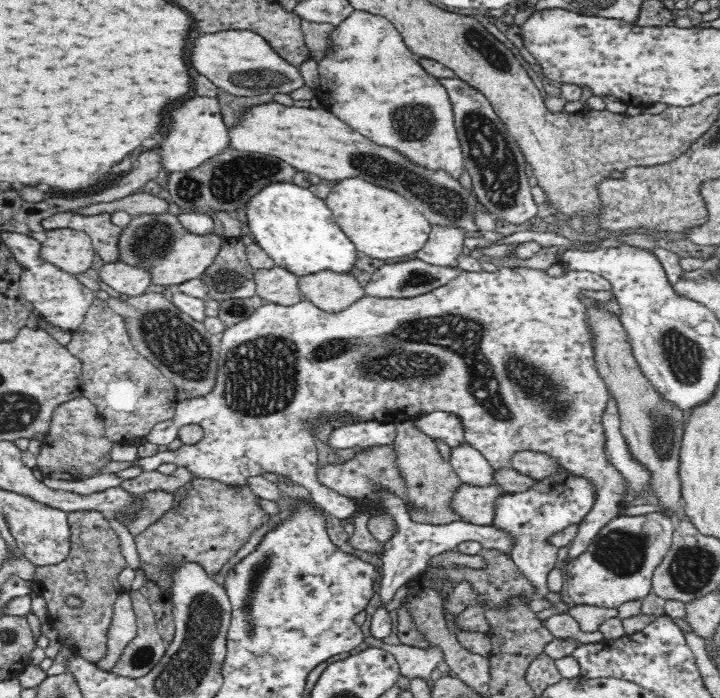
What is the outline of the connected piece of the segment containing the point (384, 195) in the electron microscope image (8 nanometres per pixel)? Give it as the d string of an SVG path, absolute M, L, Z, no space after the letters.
M345 178L329 189L325 199L336 224L360 250L373 259L412 258L428 240L430 221L408 199L383 186L361 178Z

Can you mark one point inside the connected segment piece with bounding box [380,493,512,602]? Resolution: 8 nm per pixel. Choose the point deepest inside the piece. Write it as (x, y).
(415, 544)

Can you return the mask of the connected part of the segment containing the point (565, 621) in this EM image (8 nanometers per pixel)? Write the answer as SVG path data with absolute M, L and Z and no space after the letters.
M568 612L550 614L545 620L541 620L541 623L556 639L576 639L583 644L604 642L605 640L599 630L588 632L588 634L582 632L577 620Z

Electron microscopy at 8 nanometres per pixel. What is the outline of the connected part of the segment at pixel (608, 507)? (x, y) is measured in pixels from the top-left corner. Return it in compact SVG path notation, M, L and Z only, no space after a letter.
M498 265L494 272L476 271L462 272L456 278L453 278L443 287L435 288L426 294L421 294L410 298L392 298L392 297L373 297L364 295L356 302L353 302L348 308L337 313L329 313L314 305L312 301L302 298L302 300L292 305L281 305L280 303L264 302L254 310L254 314L230 326L224 330L221 335L221 345L219 348L219 361L217 362L216 380L212 390L208 394L199 397L188 397L179 400L176 403L175 414L171 420L159 423L148 439L142 440L138 444L154 443L163 447L168 446L175 438L177 432L186 424L200 424L204 429L204 439L196 444L184 444L178 450L169 452L162 451L156 456L150 458L138 458L131 466L139 468L142 473L156 471L161 464L172 463L183 466L191 475L192 479L207 479L208 481L217 481L229 486L246 485L246 478L260 476L262 472L280 473L290 477L294 483L304 487L310 486L314 480L314 474L317 470L317 450L315 448L310 432L307 432L307 423L304 424L304 418L312 418L324 415L324 423L329 423L332 427L338 428L342 423L336 423L336 416L344 414L354 414L359 423L378 421L382 423L391 423L395 425L403 420L415 420L415 418L431 414L432 412L442 411L456 414L465 427L464 439L473 448L480 450L481 454L490 461L494 469L506 468L512 469L509 459L512 454L528 450L548 455L550 459L555 460L560 467L577 474L577 476L587 476L599 489L596 494L594 508L584 516L578 528L578 536L575 542L570 545L569 558L580 556L586 548L596 538L598 531L604 528L608 522L616 518L618 510L622 507L623 500L621 494L626 492L626 483L618 475L606 459L604 459L604 427L602 427L602 416L606 410L607 402L612 397L607 389L605 380L599 375L594 366L594 353L591 345L591 334L587 327L587 318L585 315L585 306L578 299L580 290L611 290L609 282L588 271L567 271L565 276L551 277L546 270L530 268L526 265Z

